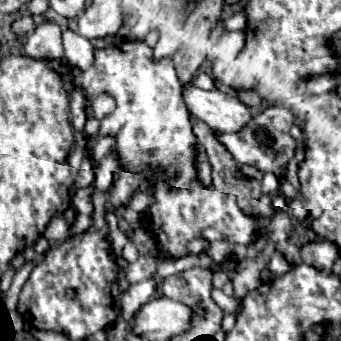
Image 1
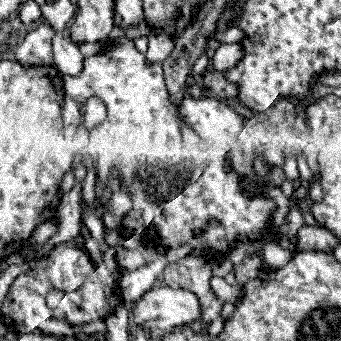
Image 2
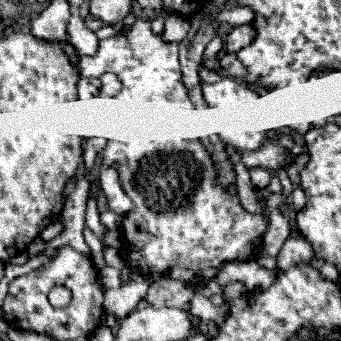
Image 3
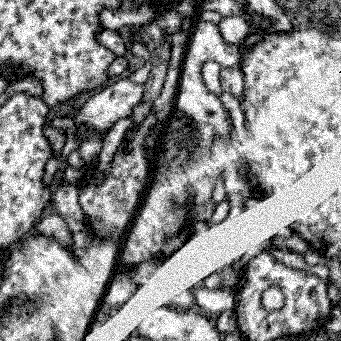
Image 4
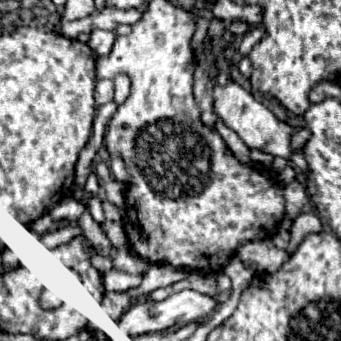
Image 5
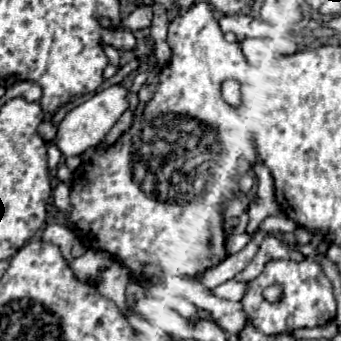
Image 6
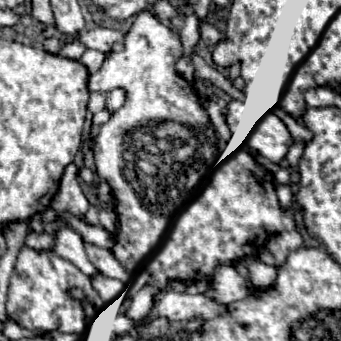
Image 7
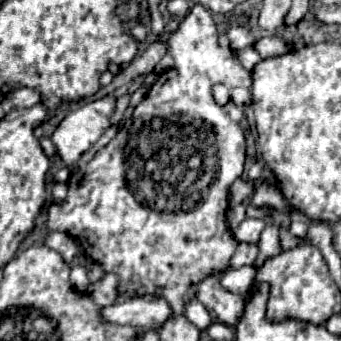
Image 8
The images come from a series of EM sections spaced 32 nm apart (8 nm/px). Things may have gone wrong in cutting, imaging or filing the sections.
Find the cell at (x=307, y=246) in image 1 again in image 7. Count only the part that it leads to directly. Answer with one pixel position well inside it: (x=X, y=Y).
(x=282, y=244)

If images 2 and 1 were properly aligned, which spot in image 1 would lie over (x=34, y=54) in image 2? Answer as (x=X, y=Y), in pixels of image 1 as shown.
(x=44, y=46)

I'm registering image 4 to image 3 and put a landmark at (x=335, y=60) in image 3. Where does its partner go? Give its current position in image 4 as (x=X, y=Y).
(x=10, y=61)

